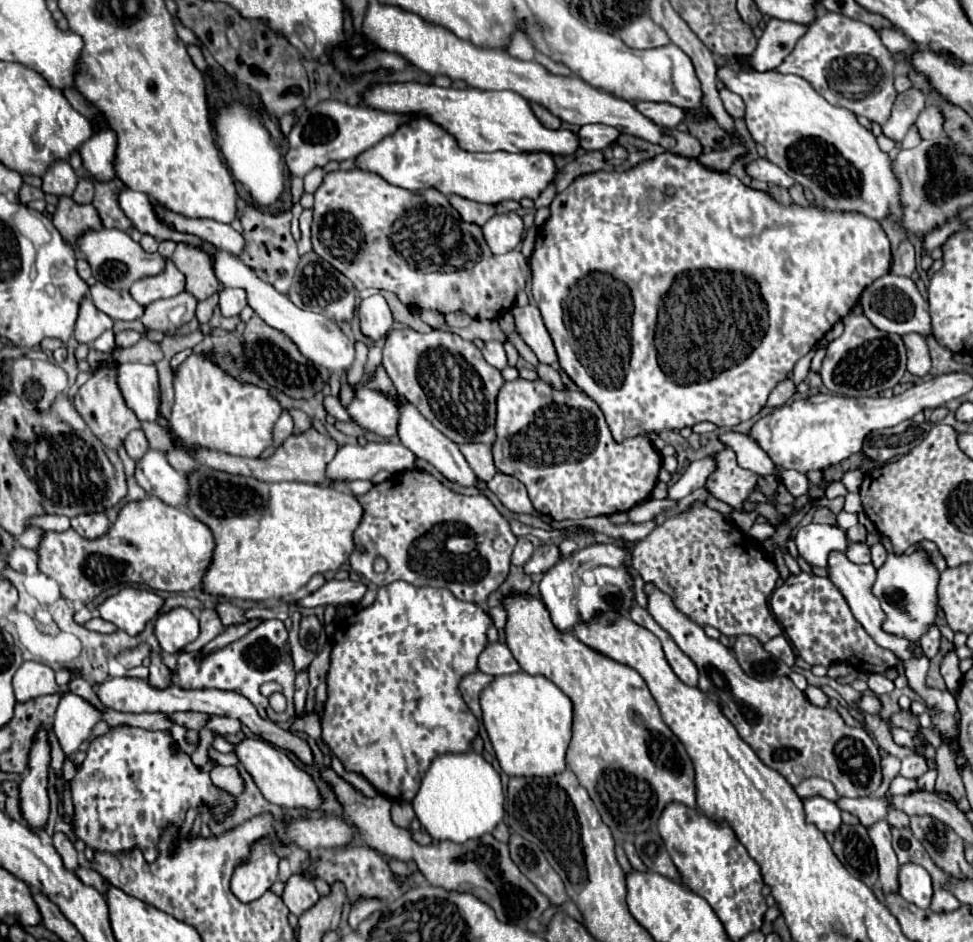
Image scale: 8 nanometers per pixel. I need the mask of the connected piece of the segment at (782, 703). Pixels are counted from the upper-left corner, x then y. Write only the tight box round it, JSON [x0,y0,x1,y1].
[645,585,883,797]

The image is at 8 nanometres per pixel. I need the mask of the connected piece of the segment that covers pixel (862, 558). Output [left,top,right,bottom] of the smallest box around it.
[847,543,871,565]

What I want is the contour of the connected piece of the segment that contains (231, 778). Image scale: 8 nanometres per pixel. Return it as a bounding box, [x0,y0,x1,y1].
[211,765,245,795]

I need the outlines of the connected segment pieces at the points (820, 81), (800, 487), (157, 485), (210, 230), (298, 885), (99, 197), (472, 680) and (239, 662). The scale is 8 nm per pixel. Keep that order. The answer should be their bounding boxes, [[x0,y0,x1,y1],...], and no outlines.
[[777,13,897,123],[781,471,809,497],[135,449,191,507],[155,205,247,255],[283,875,319,917],[93,179,133,231],[459,671,493,719],[171,619,295,723]]

